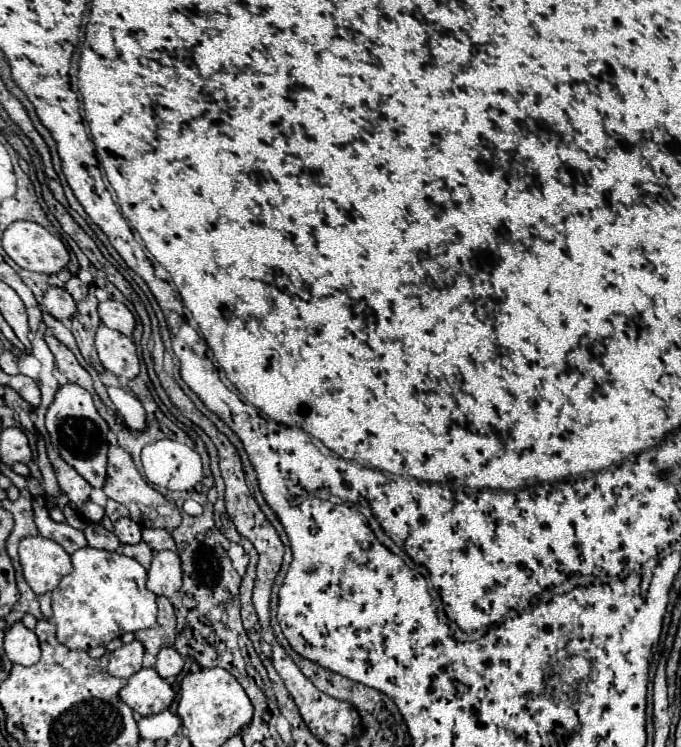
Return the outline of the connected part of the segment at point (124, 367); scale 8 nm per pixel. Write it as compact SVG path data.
M100 324L96 332L96 350L102 366L114 372L118 378L132 380L140 372L140 360L132 340L118 330Z

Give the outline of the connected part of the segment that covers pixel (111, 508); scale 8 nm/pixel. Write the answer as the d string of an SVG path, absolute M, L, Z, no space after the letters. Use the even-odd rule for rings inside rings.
M108 500L108 504L106 504L106 516L108 516L112 522L116 522L118 518L128 516L128 508L122 506L122 504L118 504L118 502L114 502L114 500Z

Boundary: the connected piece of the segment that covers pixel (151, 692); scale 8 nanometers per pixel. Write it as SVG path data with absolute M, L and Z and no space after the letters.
M142 668L132 674L120 690L120 698L138 714L154 716L166 710L174 700L174 690L154 668Z

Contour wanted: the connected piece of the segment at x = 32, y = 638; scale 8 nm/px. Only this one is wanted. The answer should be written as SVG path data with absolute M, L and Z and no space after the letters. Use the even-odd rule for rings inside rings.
M16 622L4 636L4 650L6 656L14 664L32 666L40 660L40 644L32 630L28 630L22 622Z

